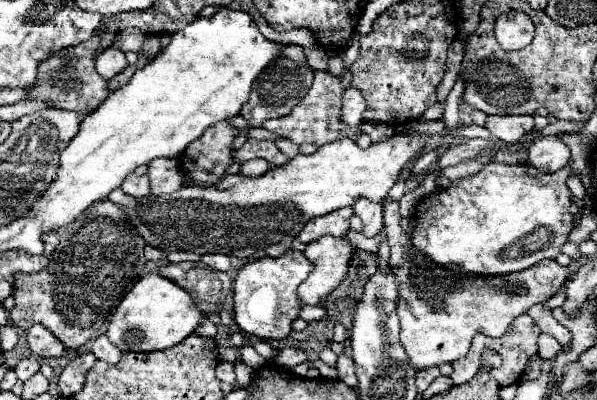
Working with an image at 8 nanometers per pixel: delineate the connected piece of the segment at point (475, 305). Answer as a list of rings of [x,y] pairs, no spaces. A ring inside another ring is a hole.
[[[384,199],[384,235],[392,249],[390,267],[398,283],[398,315],[400,315],[400,341],[410,357],[412,367],[428,369],[442,363],[452,363],[464,357],[470,349],[470,341],[476,333],[490,337],[502,337],[508,325],[532,305],[542,303],[556,295],[570,277],[570,269],[558,265],[556,261],[540,261],[538,265],[524,269],[520,273],[510,273],[504,277],[456,277],[448,269],[438,269],[422,253],[416,253],[414,261],[406,261],[406,251],[414,249],[410,235],[400,229],[398,201]],[[446,297],[446,307],[434,311],[430,299]]]

